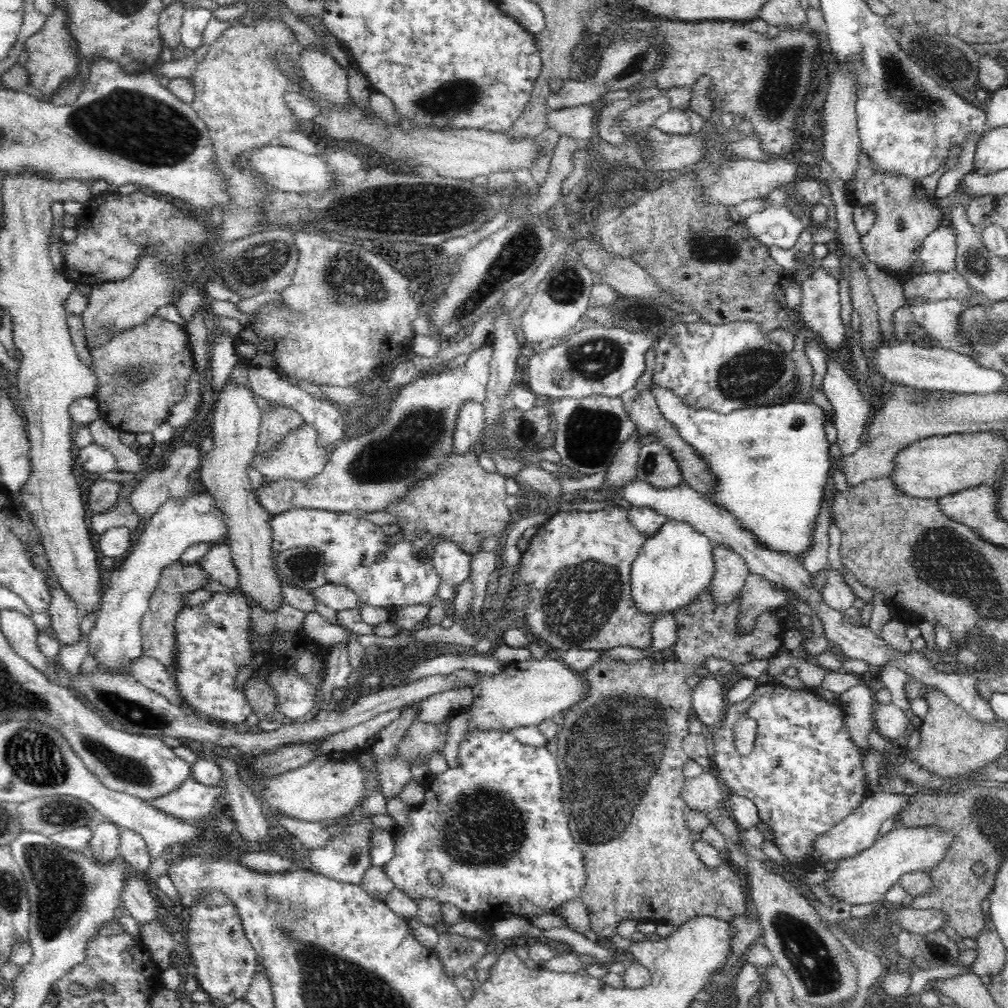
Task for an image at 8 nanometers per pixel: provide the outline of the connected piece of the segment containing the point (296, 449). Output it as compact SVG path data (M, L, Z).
M304 422L300 428L292 430L286 438L282 438L276 450L268 452L266 456L256 453L250 465L262 474L264 483L282 479L307 481L324 470L326 463L330 460L331 452L332 446L319 446L316 429Z

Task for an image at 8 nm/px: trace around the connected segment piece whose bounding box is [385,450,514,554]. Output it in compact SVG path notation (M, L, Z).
M472 450L462 455L452 451L441 464L439 473L412 485L400 502L385 508L398 520L403 540L411 543L414 538L430 534L433 538L455 542L462 552L474 554L482 550L484 538L508 533L513 526L508 522L513 522L514 517L505 504L509 496L505 487L508 476L484 470L478 460L478 452Z

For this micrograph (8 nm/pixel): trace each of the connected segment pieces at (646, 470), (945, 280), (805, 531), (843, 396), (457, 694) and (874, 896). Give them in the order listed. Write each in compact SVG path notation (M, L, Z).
M654 443L642 445L637 462L637 479L657 488L674 488L683 478L668 448Z
M957 272L924 273L903 286L906 299L923 297L926 301L968 300L971 287Z
M650 384L656 405L664 418L678 429L680 436L696 451L715 476L712 494L705 494L712 503L725 508L742 525L756 535L758 542L776 552L785 552L798 560L812 546L816 518L820 514L824 488L832 470L830 443L824 431L824 411L815 403L808 403L794 394L789 402L768 406L743 408L722 414L697 409L684 404L667 388Z
M832 354L827 361L827 371L823 378L823 392L827 396L835 411L835 427L837 428L837 445L839 446L842 456L851 455L856 452L860 445L860 435L864 432L864 428L872 417L876 406L875 402L870 405L870 401L866 400L864 394L858 389L856 382L850 379L850 374L840 367L837 362L836 354Z
M472 688L450 689L430 698L413 703L421 712L415 722L428 722L429 724L442 724L454 712L469 711L474 702Z
M896 824L888 834L880 836L875 844L856 856L835 862L828 871L829 877L825 881L826 892L836 902L845 902L850 906L880 902L903 874L926 871L938 864L943 859L946 849L952 844L952 840L952 833L942 833L932 827L906 828Z

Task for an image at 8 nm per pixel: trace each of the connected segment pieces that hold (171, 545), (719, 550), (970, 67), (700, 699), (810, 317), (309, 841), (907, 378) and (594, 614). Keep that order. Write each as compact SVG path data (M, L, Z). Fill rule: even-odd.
M207 493L194 494L194 496L188 496L186 500L168 500L168 502L160 505L159 510L144 524L145 529L141 532L137 543L132 546L130 554L126 556L117 570L111 572L108 589L102 594L96 624L87 636L88 652L90 656L96 658L97 668L103 672L117 672L132 676L132 671L130 671L132 662L143 655L141 620L144 613L149 609L150 597L155 591L162 569L178 561L189 546L199 542L208 542L213 545L216 540L227 536L227 526L222 511L217 506L216 500Z
M713 544L715 571L711 580L713 604L730 604L741 594L746 578L750 574L741 554L723 544Z
M920 23L905 24L901 31L895 31L899 47L912 62L921 66L940 86L953 88L956 91L975 91L978 88L979 54L969 43L952 35L930 33Z
M708 667L696 669L700 684L693 689L692 707L702 725L718 728L724 720L726 704L723 703L722 686Z
M818 268L802 285L803 298L797 312L794 314L806 330L818 332L828 349L840 351L845 347L844 324L840 317L840 284L828 271Z
M272 814L268 818L270 824L283 826L286 831L292 833L308 850L322 848L331 837L322 823L296 821L296 818L285 814Z
M912 338L894 346L880 346L870 360L870 369L883 374L890 383L898 382L916 389L962 394L1000 393L1005 387L1005 376L996 370L982 368L973 358L941 347L918 346Z
M608 507L594 512L559 511L550 516L530 539L527 549L521 554L519 570L514 586L518 592L528 582L528 604L524 621L541 644L548 644L556 650L585 648L600 650L631 646L632 650L650 648L652 625L656 617L643 614L636 608L631 595L631 566L648 536L629 521L628 510L622 507Z

